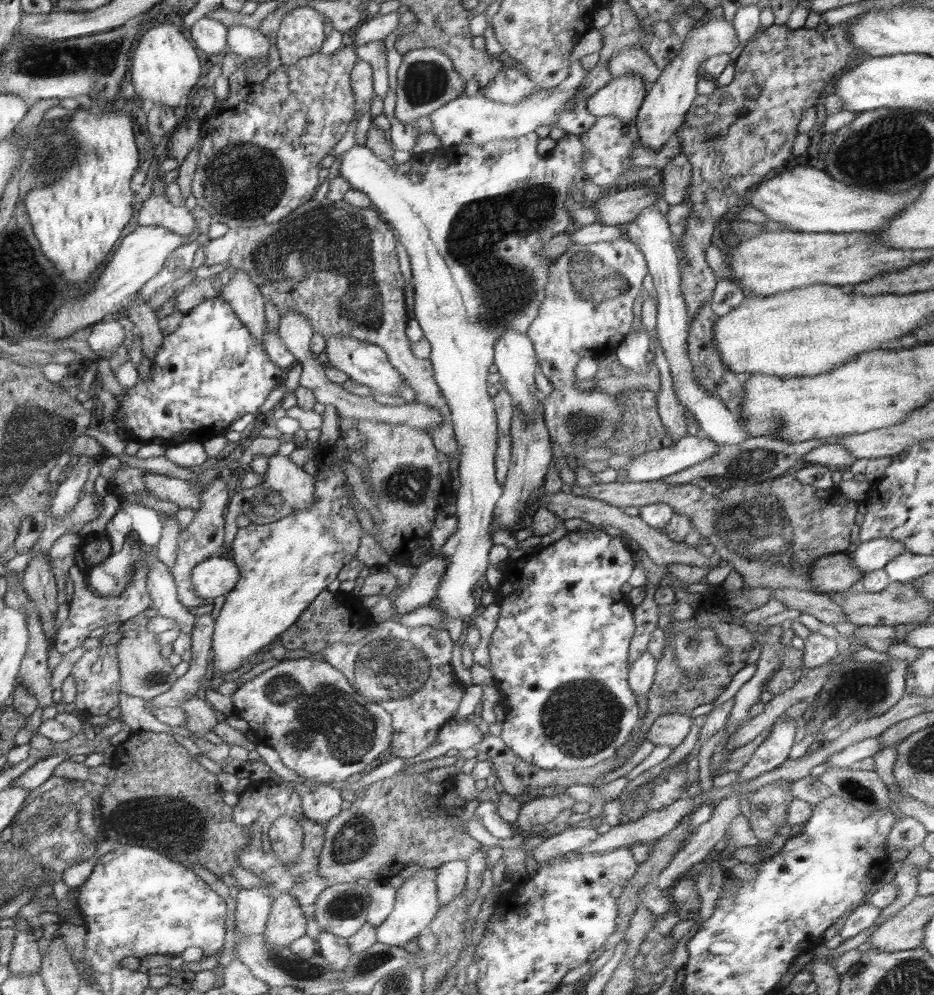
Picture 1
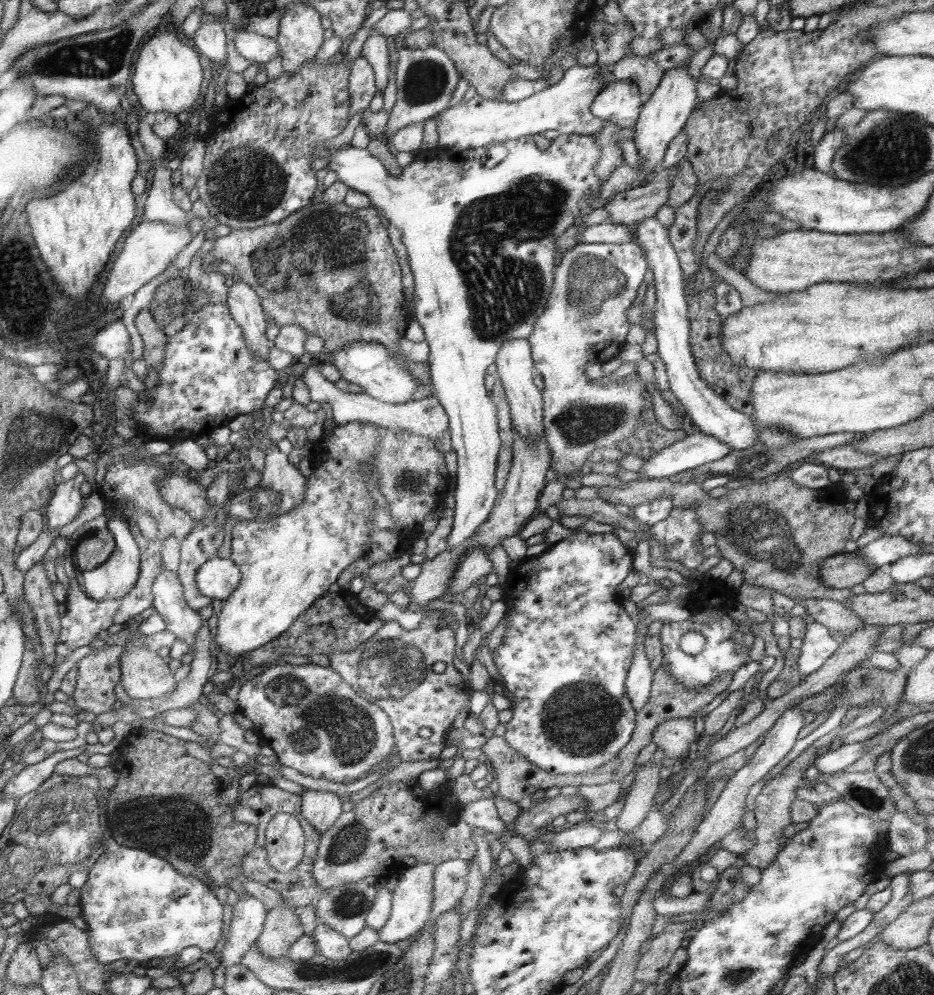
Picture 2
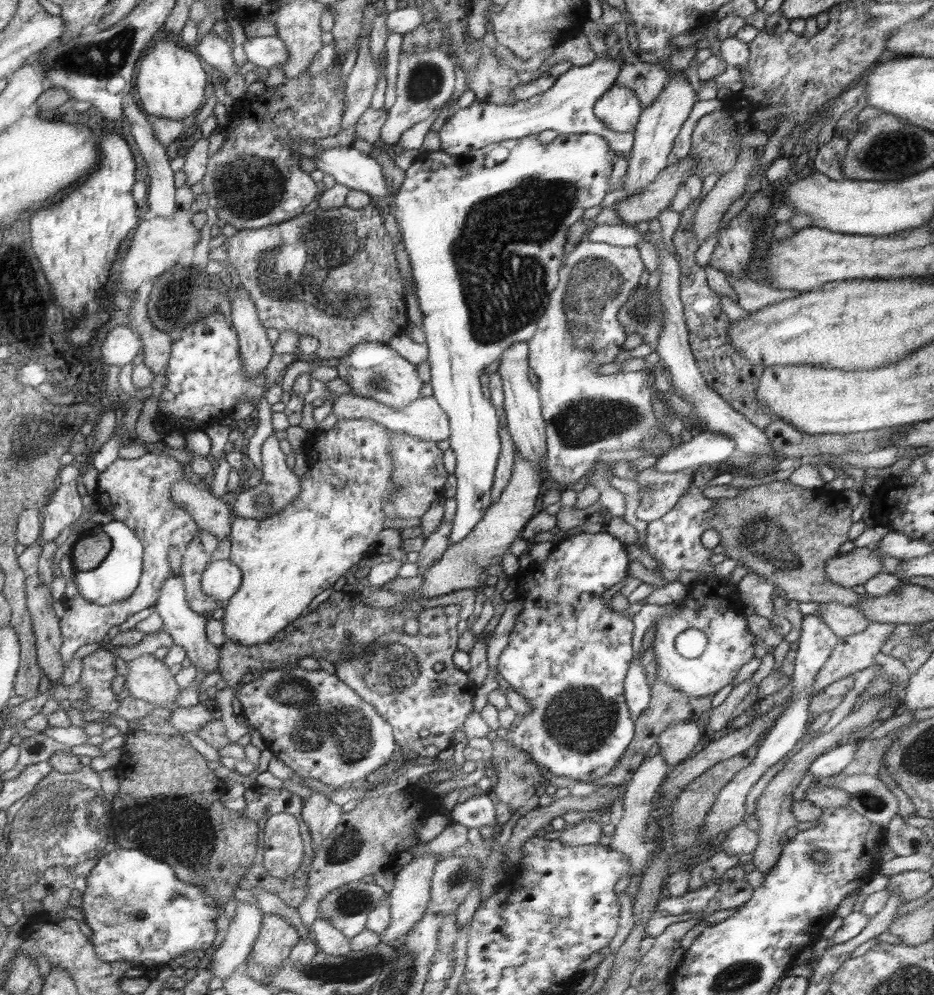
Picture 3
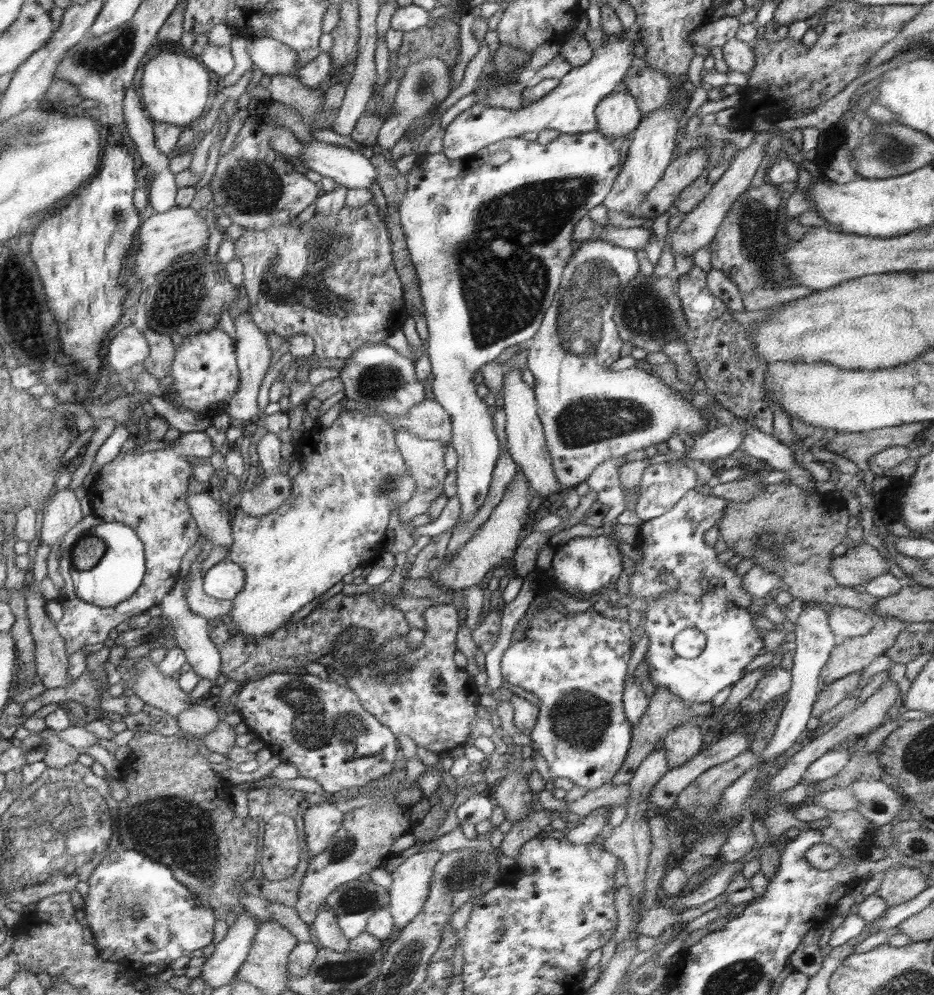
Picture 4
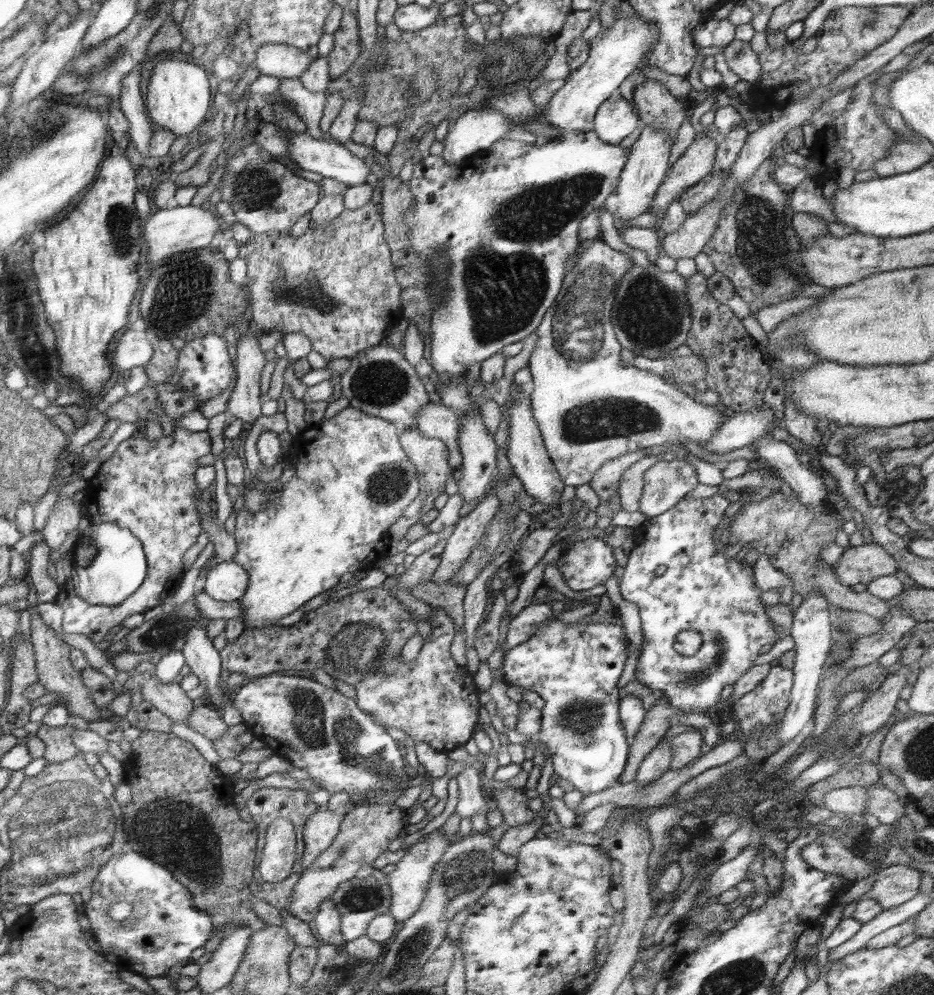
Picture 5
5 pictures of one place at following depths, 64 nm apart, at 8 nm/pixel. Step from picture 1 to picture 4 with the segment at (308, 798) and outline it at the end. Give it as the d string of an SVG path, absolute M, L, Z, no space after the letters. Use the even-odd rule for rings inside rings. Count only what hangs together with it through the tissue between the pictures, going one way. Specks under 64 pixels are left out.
M328 800L323 803L312 803L308 807L303 819L306 834L303 844L307 845L310 859L329 848L329 842L336 837L342 823L340 808L334 808L334 804Z

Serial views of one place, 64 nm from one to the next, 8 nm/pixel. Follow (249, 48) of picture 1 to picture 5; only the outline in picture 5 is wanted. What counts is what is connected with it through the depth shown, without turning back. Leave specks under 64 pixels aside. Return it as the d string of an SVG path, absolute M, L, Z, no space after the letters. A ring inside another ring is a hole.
M278 43L262 45L257 51L255 64L262 75L299 78L316 59L306 51Z

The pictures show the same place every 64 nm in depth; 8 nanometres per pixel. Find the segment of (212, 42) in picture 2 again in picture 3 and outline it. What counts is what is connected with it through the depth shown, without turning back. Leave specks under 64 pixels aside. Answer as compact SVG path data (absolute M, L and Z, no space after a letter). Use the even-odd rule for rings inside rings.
M211 30L198 43L196 54L199 54L217 75L225 76L234 65L231 46Z

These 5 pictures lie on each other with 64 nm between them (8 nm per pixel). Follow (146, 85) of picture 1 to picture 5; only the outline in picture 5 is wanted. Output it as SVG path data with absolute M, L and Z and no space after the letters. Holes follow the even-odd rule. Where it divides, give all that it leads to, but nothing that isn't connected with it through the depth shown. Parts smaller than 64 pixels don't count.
M166 57L150 70L148 80L148 92L146 92L146 104L148 116L153 124L157 124L166 130L171 130L176 137L188 136L194 139L194 132L198 124L204 124L210 104L212 104L212 92L208 72L198 68L198 62L180 61L179 59Z

